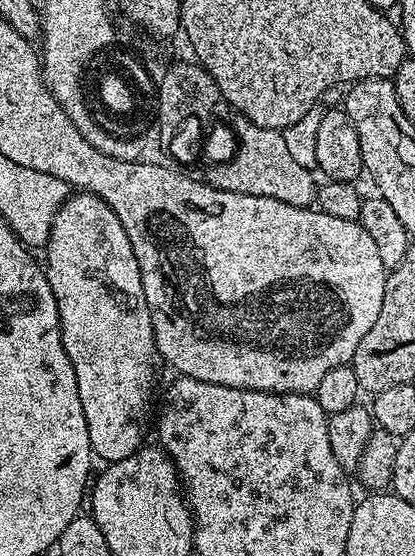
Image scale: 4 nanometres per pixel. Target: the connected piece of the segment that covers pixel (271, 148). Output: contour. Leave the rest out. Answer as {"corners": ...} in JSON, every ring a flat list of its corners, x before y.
{"corners":[[243,116,233,117,230,125,235,130,239,146,236,155,226,163,209,165,206,181,208,185,250,196,266,196,270,200,282,200,282,204,311,207,316,200,318,182,315,182,313,171,302,168,290,156,286,149,283,133,270,128,262,128]]}

